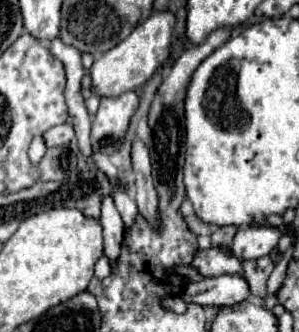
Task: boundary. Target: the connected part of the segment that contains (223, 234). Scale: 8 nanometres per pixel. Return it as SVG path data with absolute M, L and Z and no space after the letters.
M219 227L211 235L211 245L219 247L219 249L229 249L231 247L231 239L233 239L235 233L237 233L237 227Z

